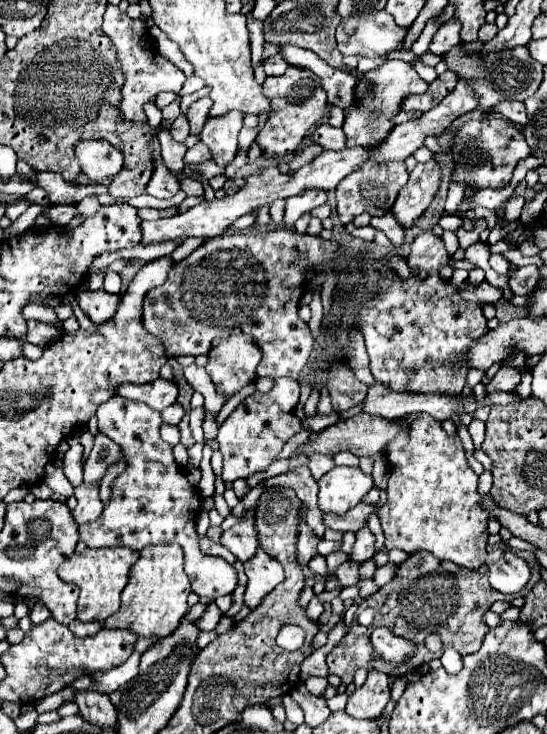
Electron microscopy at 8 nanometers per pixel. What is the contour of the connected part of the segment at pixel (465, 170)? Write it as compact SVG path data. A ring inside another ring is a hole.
M504 120L466 122L452 134L450 150L446 152L446 158L452 166L452 180L462 184L464 188L476 188L476 190L506 188L512 180L516 164L526 156L530 156L530 146L526 144L524 134L520 134L510 122Z

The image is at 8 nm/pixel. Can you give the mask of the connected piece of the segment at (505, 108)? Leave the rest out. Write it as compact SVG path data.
M500 102L498 106L492 108L492 112L500 112L504 114L508 120L512 122L518 122L518 124L526 124L528 122L528 112L524 110L524 104L522 102Z

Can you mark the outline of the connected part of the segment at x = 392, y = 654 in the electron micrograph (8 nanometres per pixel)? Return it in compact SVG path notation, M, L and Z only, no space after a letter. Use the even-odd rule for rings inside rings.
M376 628L372 632L370 644L372 644L376 656L390 664L402 664L418 648L412 640L400 638L396 634L392 634L388 628Z

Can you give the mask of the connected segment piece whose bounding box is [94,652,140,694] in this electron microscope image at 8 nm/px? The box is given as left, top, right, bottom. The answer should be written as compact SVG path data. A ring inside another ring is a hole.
M134 652L124 664L108 670L108 672L106 672L104 676L100 676L100 678L94 678L94 684L96 684L94 690L108 694L108 692L124 686L128 680L132 680L132 678L138 674L138 662L140 662L140 654Z

